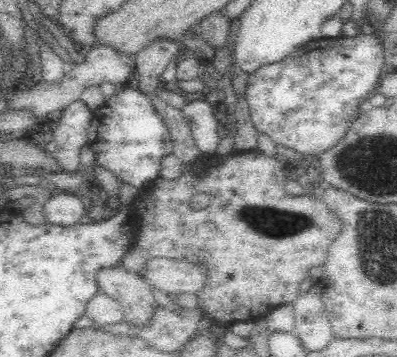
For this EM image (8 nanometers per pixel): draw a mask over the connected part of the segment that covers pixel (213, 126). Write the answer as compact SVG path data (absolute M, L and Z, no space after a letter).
M194 100L185 104L183 115L189 122L193 139L201 153L215 153L220 142L220 123L214 117L215 106L206 100Z

